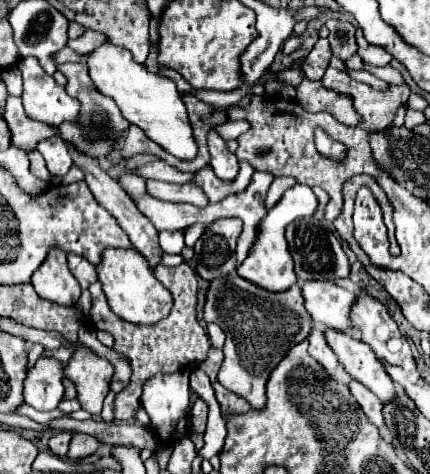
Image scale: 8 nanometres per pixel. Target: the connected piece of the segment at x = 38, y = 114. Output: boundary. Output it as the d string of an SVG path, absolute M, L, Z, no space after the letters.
M27 56L17 62L23 72L23 106L29 118L45 122L49 126L61 126L67 122L79 120L81 102L65 92L53 76L47 76L39 66L37 58Z

